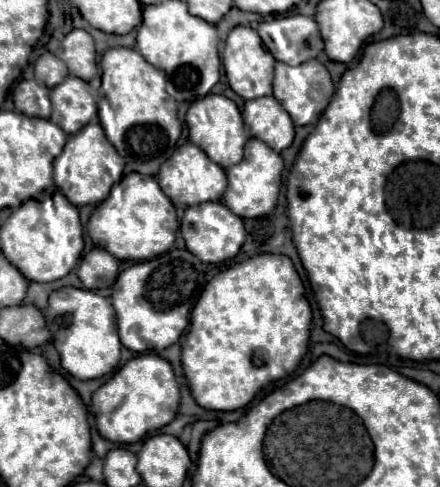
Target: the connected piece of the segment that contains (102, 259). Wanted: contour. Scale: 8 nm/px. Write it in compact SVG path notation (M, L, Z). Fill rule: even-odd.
M91 249L83 257L77 269L79 279L87 289L111 287L117 279L117 273L119 273L119 261L103 249Z

